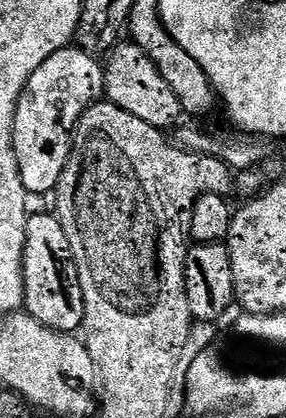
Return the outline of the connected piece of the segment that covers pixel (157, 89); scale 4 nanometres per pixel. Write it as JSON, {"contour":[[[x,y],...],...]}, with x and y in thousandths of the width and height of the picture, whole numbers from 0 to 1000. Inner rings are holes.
{"contour":[[[458,96],[409,103],[385,122],[367,165],[367,230],[409,256],[559,311],[615,304],[640,278],[629,244],[514,127]]]}

